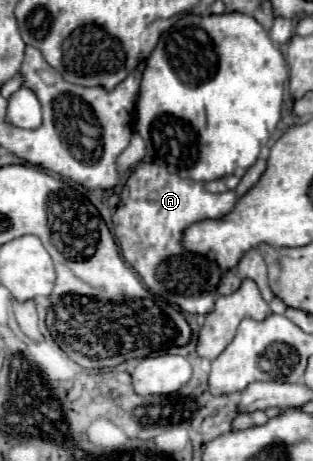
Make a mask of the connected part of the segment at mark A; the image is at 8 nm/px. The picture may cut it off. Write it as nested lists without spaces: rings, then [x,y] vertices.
[[[140,162],[130,174],[120,196],[122,202],[112,216],[120,250],[122,254],[126,250],[124,258],[136,268],[150,292],[176,304],[180,310],[194,314],[210,314],[214,310],[222,270],[214,260],[188,252],[182,246],[184,230],[202,220],[222,218],[232,212],[236,204],[236,194],[232,190],[210,194],[202,188],[200,182],[186,182],[158,164]]]

